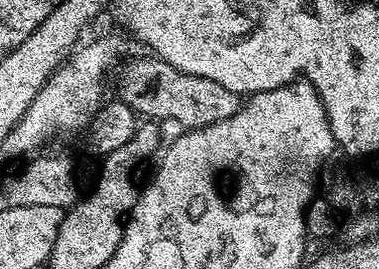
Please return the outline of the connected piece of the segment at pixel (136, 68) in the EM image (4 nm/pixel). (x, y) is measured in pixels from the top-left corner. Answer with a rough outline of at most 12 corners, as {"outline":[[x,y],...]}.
{"outline":[[154,56],[122,63],[118,101],[208,126],[241,105],[217,80]]}

